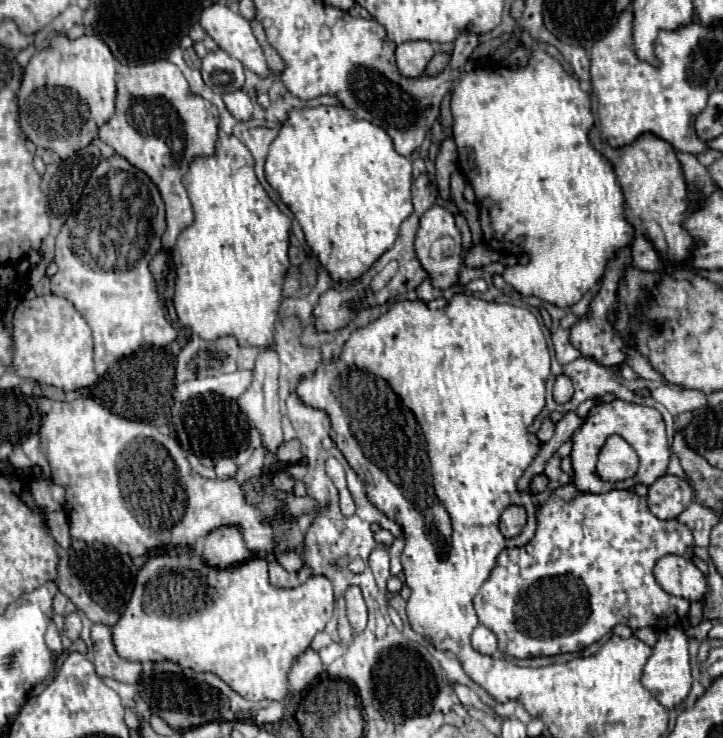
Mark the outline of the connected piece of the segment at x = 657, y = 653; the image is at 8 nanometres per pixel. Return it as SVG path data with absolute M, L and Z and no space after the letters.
M673 626L673 628L667 628L665 632L661 632L657 644L653 646L651 658L647 660L647 664L643 668L641 682L669 710L679 706L687 698L691 684L693 684L693 676L691 676L689 652L687 652L687 636L685 636L683 628Z

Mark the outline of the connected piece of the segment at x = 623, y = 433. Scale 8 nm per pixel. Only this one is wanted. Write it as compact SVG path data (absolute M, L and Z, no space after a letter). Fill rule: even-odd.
M595 400L595 406L589 410L589 416L573 432L571 442L573 442L571 466L573 466L573 472L575 472L573 474L575 486L577 486L579 492L591 492L591 494L605 494L605 492L615 490L615 488L627 488L629 490L635 484L649 486L665 474L669 458L671 458L666 427L659 410L649 408L649 406L641 406L641 404L633 404L633 402L625 402L625 400L613 400L613 402ZM611 434L619 434L621 438L625 438L635 448L635 452L639 456L639 472L633 478L623 480L623 482L603 482L595 474L595 464L597 464L599 450L603 448L605 440Z

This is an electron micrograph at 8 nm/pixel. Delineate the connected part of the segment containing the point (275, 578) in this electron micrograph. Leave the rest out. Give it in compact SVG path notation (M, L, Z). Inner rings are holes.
M277 561L268 563L268 575L269 582L271 585L279 588L294 588L304 582L300 582L298 577L299 571L297 572L287 572L286 570L281 570L281 566Z

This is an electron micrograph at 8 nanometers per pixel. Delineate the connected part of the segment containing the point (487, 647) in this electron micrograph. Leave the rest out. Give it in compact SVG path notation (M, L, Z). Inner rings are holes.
M479 624L479 626L473 630L473 634L471 634L471 646L473 646L477 652L481 652L481 654L491 656L491 654L497 652L497 638L495 638L495 634L493 634L489 628L485 628L485 626Z

